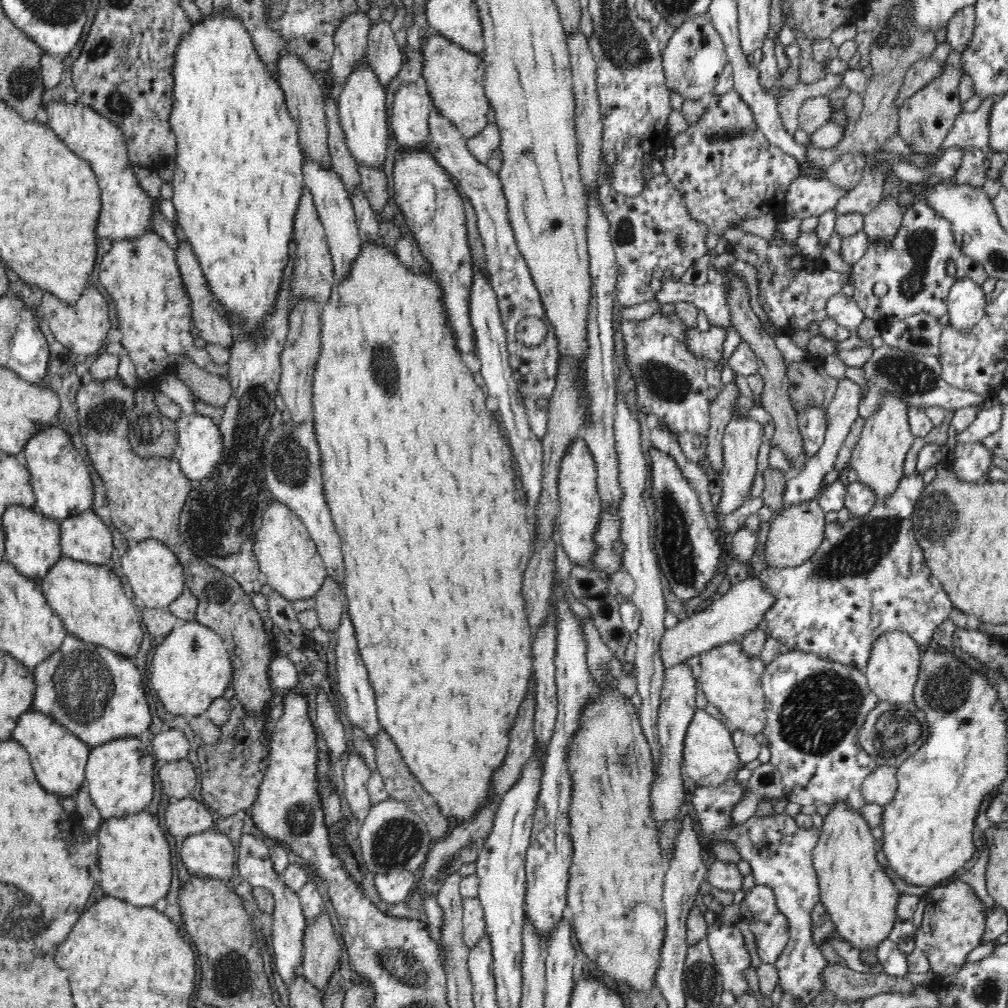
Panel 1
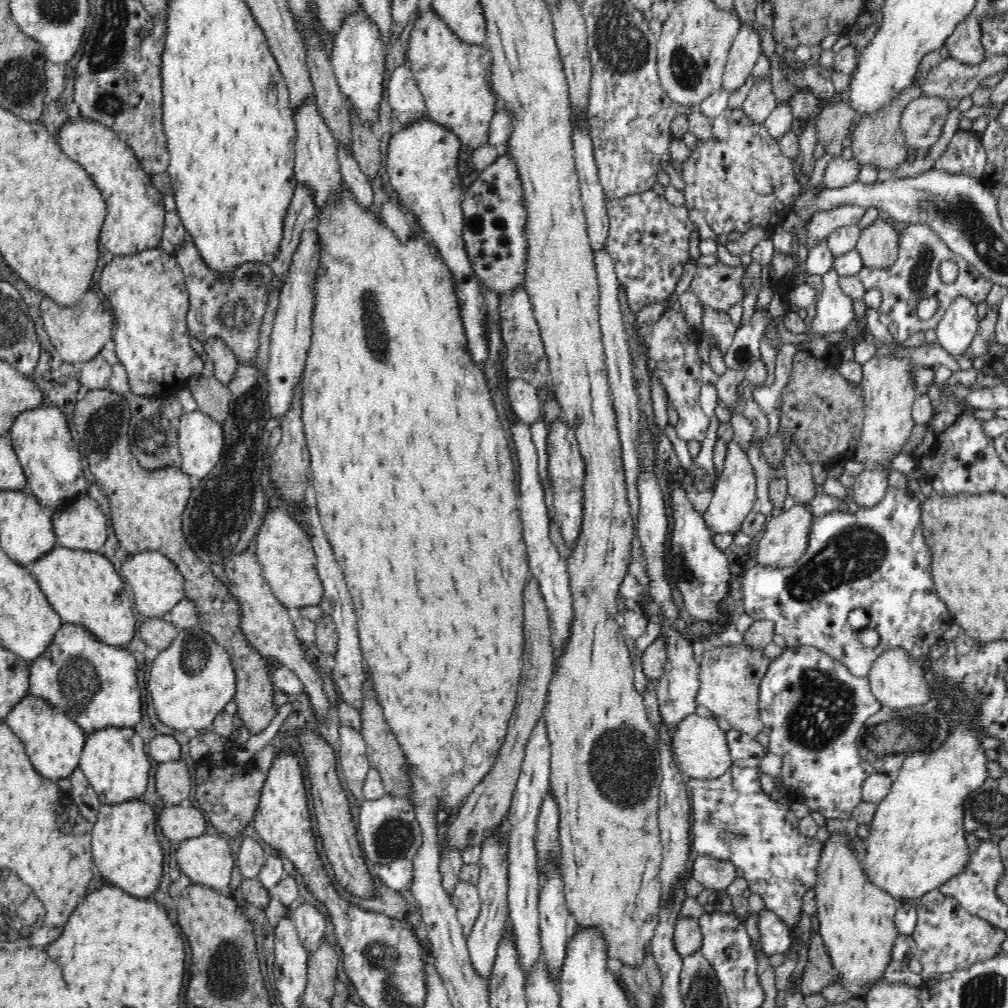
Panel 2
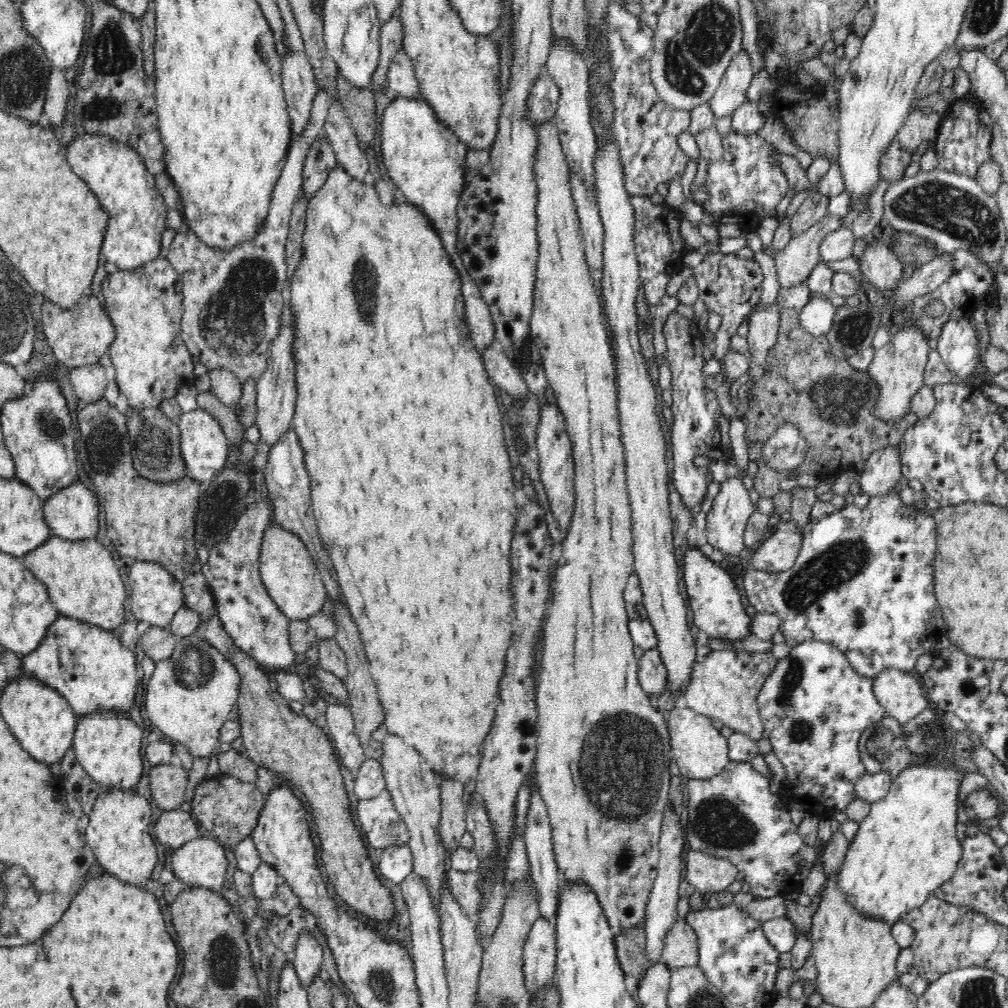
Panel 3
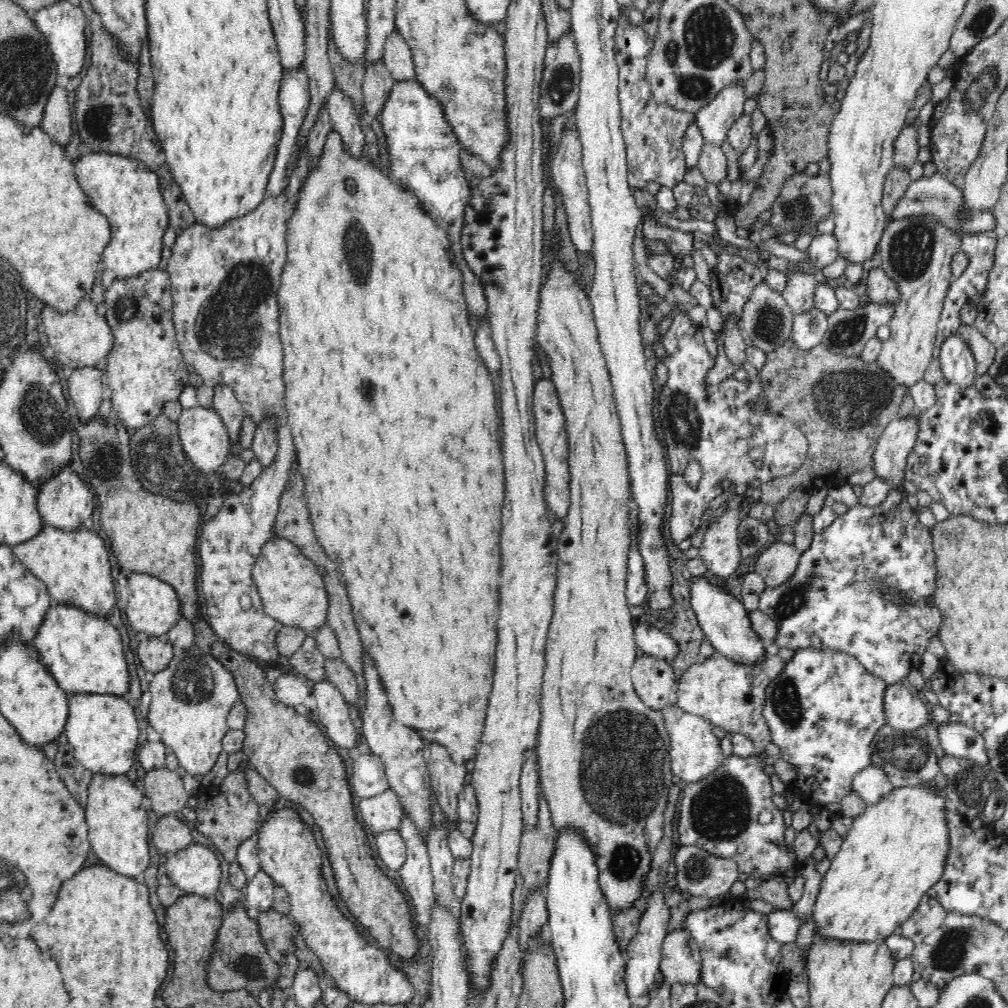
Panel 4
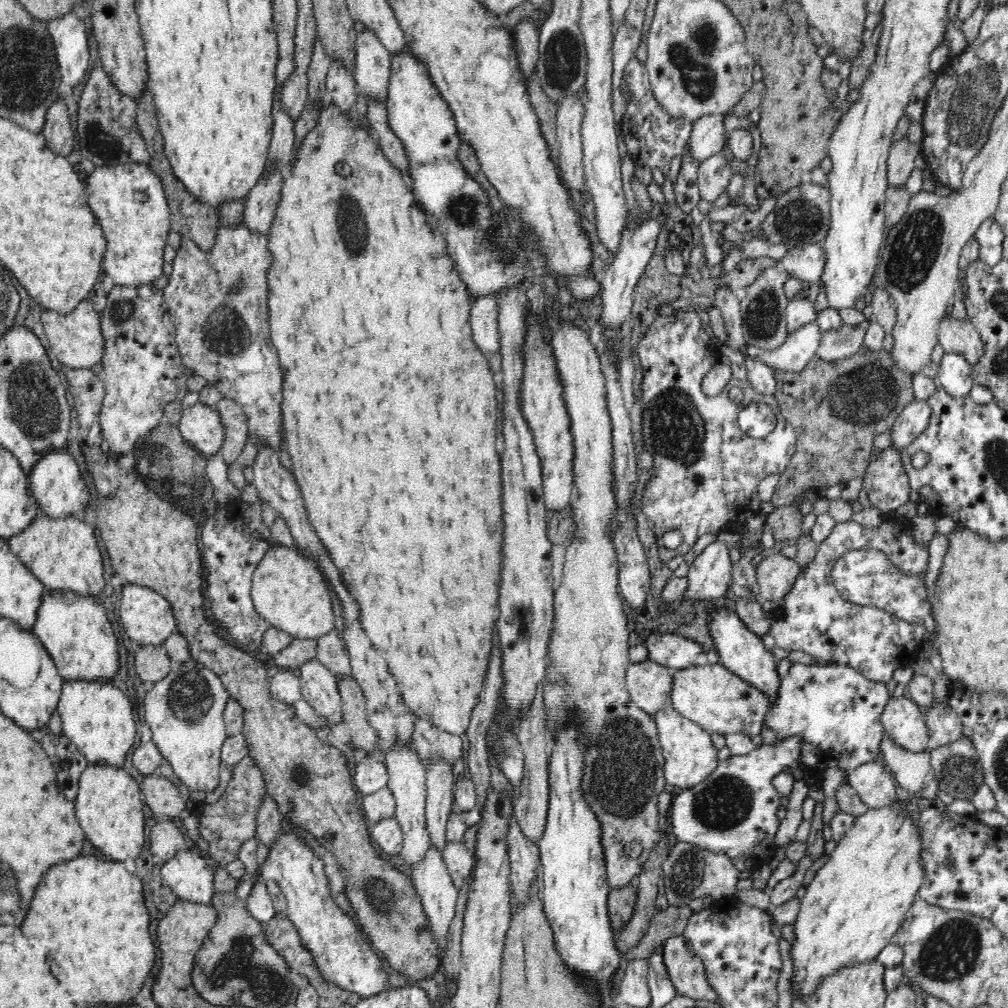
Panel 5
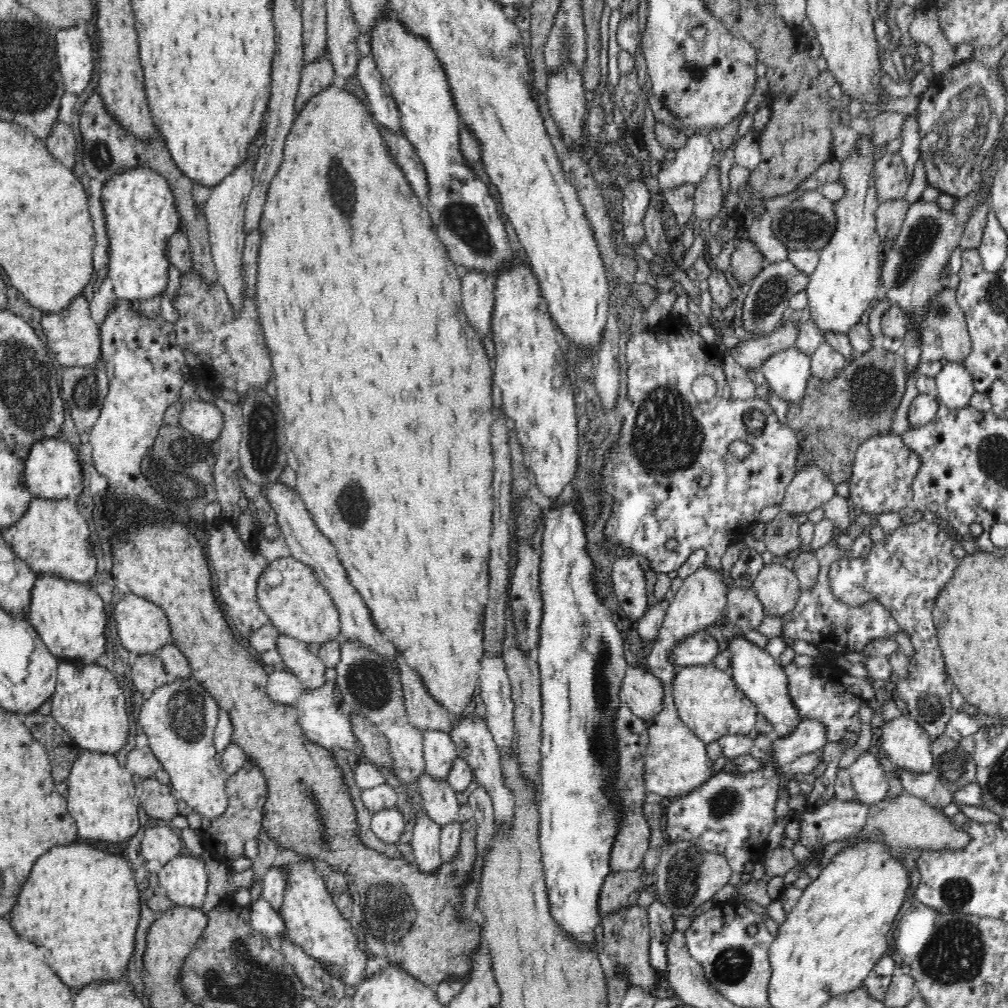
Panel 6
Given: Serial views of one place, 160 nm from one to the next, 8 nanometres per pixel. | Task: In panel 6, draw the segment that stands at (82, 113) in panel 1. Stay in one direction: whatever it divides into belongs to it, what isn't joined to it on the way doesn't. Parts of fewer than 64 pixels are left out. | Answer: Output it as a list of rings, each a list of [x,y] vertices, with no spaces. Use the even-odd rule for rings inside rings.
[[[149,166],[124,171],[102,189],[109,239],[109,277],[117,299],[138,302],[161,296],[169,281],[168,241],[180,228],[171,184]]]

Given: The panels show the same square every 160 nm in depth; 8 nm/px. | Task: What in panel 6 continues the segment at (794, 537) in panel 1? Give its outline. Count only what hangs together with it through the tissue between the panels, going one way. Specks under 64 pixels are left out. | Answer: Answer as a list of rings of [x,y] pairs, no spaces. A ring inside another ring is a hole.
[[[781,564],[763,565],[752,586],[768,616],[782,616],[797,607],[801,588],[798,577]]]

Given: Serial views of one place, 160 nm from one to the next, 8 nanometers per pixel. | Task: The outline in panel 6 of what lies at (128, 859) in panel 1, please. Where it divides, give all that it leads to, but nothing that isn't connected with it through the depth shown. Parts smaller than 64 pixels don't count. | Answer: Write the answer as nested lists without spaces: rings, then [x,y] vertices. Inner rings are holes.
[[[78,748],[68,774],[68,792],[66,796],[67,812],[76,825],[76,836],[85,840],[102,840],[110,845],[122,842],[136,834],[138,821],[138,802],[136,786],[132,782],[134,774],[120,766],[114,754],[94,752]]]

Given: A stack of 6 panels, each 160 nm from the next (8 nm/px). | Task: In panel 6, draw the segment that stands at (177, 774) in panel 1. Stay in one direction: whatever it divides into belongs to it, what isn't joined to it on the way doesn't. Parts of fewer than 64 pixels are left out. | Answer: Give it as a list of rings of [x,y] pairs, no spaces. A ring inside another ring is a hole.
[[[155,778],[143,780],[142,790],[136,801],[142,805],[150,818],[156,818],[160,823],[178,816],[176,796],[172,793],[170,785],[161,784]]]

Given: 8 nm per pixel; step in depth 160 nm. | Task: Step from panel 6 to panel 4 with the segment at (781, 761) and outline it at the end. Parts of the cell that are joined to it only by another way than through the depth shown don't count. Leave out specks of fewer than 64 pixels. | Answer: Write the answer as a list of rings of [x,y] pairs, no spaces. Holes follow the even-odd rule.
[[[731,754],[720,766],[706,778],[695,783],[686,783],[683,787],[682,804],[680,804],[680,818],[678,818],[678,839],[680,845],[690,845],[703,848],[721,858],[730,858],[736,862],[739,873],[754,877],[770,875],[775,870],[782,869],[788,873],[794,868],[800,868],[800,862],[794,852],[785,852],[783,815],[772,801],[772,790],[762,790],[762,761],[758,755],[740,757]],[[760,814],[772,814],[770,822],[760,822]]]

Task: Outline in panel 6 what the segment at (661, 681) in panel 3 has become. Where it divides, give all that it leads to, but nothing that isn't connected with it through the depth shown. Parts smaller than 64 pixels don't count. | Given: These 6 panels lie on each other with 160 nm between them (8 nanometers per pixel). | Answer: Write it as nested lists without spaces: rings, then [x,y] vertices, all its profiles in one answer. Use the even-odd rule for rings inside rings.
[[[628,668],[619,692],[621,702],[638,718],[650,722],[662,710],[660,679],[644,668]]]

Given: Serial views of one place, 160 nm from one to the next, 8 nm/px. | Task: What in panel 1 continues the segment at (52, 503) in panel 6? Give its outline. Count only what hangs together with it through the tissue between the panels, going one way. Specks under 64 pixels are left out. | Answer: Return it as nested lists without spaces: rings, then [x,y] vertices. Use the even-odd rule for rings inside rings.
[[[62,554],[40,580],[40,588],[68,633],[128,658],[138,654],[142,644],[141,618],[138,617],[141,608],[126,596],[120,578],[107,566],[83,563]]]

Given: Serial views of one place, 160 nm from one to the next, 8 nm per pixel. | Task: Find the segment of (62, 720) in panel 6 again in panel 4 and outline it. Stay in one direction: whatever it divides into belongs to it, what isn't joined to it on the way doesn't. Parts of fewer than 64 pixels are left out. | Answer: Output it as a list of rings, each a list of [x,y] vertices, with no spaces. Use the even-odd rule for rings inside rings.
[[[76,692],[68,695],[67,709],[68,718],[63,731],[80,764],[92,773],[112,776],[125,774],[131,770],[140,732],[134,707],[125,697],[97,692]]]

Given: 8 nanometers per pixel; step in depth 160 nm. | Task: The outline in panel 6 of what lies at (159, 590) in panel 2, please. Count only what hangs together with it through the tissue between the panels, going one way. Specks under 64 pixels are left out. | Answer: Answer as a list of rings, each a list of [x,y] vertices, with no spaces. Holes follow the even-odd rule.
[[[134,593],[120,595],[114,602],[113,614],[121,644],[129,653],[136,652],[140,657],[157,655],[164,645],[173,642],[166,613],[158,605],[141,596],[136,596]]]

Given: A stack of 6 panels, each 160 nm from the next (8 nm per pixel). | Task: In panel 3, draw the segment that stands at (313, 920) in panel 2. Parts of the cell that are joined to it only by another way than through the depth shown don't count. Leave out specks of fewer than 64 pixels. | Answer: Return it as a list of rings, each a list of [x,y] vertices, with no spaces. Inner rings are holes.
[[[310,934],[300,935],[295,948],[292,965],[300,987],[308,990],[313,980],[318,974],[320,964],[322,964],[322,946]]]

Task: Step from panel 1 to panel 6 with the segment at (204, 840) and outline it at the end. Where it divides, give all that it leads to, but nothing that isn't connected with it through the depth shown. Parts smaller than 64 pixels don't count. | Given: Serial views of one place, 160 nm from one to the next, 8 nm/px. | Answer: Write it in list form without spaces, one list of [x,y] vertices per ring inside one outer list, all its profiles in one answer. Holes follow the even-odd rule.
[[[187,852],[168,861],[157,874],[158,880],[175,906],[200,909],[208,889],[205,862],[186,854]]]

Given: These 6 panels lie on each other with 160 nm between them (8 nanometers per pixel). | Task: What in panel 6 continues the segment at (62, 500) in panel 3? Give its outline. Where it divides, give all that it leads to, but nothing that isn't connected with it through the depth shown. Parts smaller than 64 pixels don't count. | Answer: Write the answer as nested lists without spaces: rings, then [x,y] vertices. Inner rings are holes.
[[[59,435],[38,439],[30,448],[24,459],[23,478],[33,496],[48,500],[76,499],[78,497],[82,492],[83,477],[74,445],[75,442],[66,440],[62,435]]]

